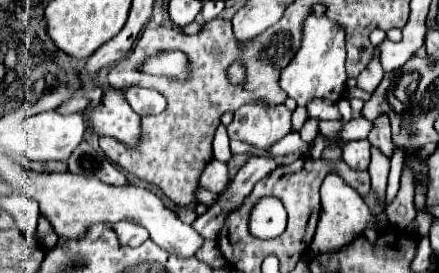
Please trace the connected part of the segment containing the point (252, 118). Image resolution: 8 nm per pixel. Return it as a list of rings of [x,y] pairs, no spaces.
[[[253,101],[243,105],[239,111],[235,111],[235,119],[227,127],[231,139],[245,141],[253,145],[255,149],[269,149],[273,143],[277,143],[281,137],[285,137],[291,131],[291,111],[285,105],[267,105],[265,101]]]

